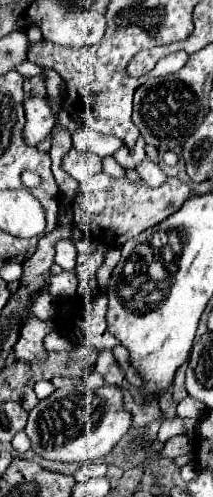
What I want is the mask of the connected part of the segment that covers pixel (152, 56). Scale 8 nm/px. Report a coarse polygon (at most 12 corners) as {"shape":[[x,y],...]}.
{"shape":[[173,44],[139,52],[129,64],[129,74],[145,76]]}

